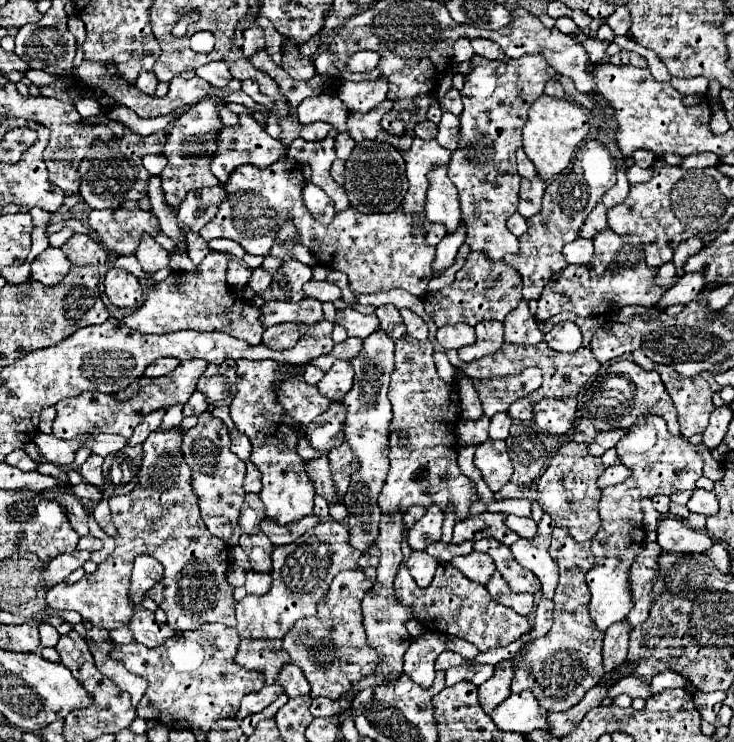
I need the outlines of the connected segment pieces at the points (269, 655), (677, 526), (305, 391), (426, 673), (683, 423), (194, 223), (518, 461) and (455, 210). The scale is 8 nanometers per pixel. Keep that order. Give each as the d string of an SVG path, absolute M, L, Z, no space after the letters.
M242 640L236 654L236 664L240 664L246 670L258 670L264 674L264 684L274 684L278 678L278 672L290 662L288 652L282 648L282 640Z
M664 518L658 522L658 544L668 554L702 554L712 546L712 538L692 530L684 520Z
M292 376L284 384L280 384L278 402L292 418L296 418L304 426L330 406L330 400L322 396L316 386L306 384L302 376Z
M426 632L412 640L404 654L404 674L410 676L420 686L430 686L436 672L434 662L440 652L446 650L446 636L436 632Z
M632 352L632 360L644 370L654 370L660 374L660 378L674 402L674 408L678 412L678 424L680 424L682 436L690 438L690 436L706 430L714 404L712 404L712 390L704 378L680 376L670 366L654 364L642 352Z
M222 184L188 192L184 204L178 208L178 226L184 232L202 230L204 224L208 224L218 214L222 200L226 200L226 188Z
M514 420L510 436L506 438L508 456L512 460L514 472L510 482L518 486L530 486L546 468L546 462L558 450L558 438L540 432L536 424Z
M434 166L428 172L428 198L426 198L426 218L430 222L440 222L454 232L460 224L460 200L456 186L448 178L448 166Z

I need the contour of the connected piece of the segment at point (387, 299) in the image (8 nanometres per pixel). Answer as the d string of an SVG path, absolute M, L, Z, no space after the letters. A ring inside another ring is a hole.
M398 288L392 290L392 292L378 292L378 294L372 294L372 296L360 294L360 296L358 296L358 302L360 302L360 304L370 304L370 306L374 306L374 308L384 306L384 304L394 304L398 310L400 310L400 308L408 308L408 310L420 314L420 318L424 318L426 324L432 322L432 318L424 312L422 300L416 298L416 296L412 296L412 294L408 294L408 292L404 292L404 290L398 290Z

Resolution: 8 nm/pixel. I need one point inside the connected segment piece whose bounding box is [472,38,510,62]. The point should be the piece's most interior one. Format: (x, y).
(487, 48)

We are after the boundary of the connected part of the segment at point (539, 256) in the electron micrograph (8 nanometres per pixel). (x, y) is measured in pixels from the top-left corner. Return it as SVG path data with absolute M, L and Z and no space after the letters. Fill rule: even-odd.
M598 140L584 142L576 150L572 168L552 178L542 200L542 212L528 218L528 232L520 236L520 254L504 256L504 262L512 264L522 276L522 294L526 302L538 300L544 284L552 278L552 274L560 272L560 268L566 266L566 260L562 256L564 244L578 238L580 226L584 224L596 202L600 202L602 194L612 188L612 184L616 184L616 160L612 158L610 150Z

